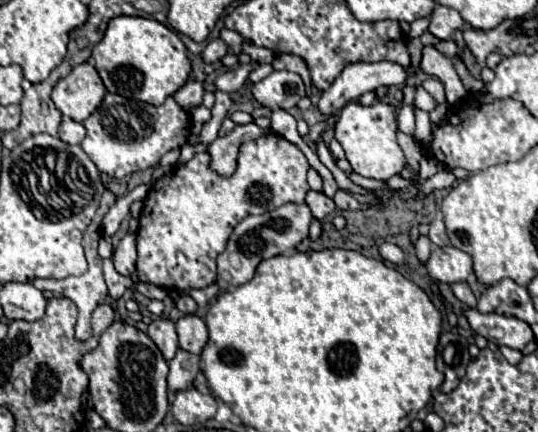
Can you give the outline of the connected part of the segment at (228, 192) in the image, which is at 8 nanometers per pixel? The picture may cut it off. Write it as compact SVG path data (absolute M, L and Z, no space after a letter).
M266 133L258 139L246 141L238 149L238 165L236 171L230 177L218 175L210 167L210 153L200 151L196 153L188 163L174 167L168 171L168 175L160 177L148 191L144 199L142 213L138 217L140 227L136 233L136 245L138 245L138 263L136 273L142 283L152 283L156 287L162 287L166 291L170 289L202 289L216 281L216 257L224 251L226 241L236 227L238 221L242 221L246 215L260 215L270 213L286 203L304 203L306 193L310 191L306 173L310 165L304 153L280 137L278 133Z

